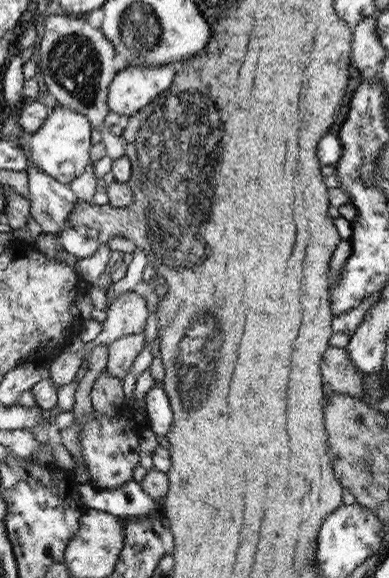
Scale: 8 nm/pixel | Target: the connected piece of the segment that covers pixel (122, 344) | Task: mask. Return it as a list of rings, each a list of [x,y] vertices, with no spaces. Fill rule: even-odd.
[[[144,330],[126,334],[114,340],[108,347],[109,360],[106,372],[112,377],[123,379],[145,347]]]

